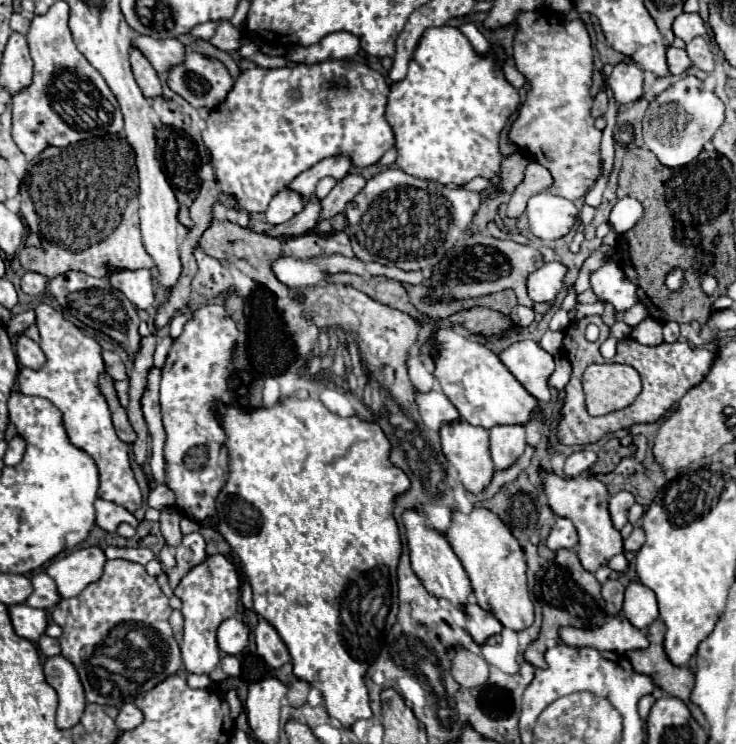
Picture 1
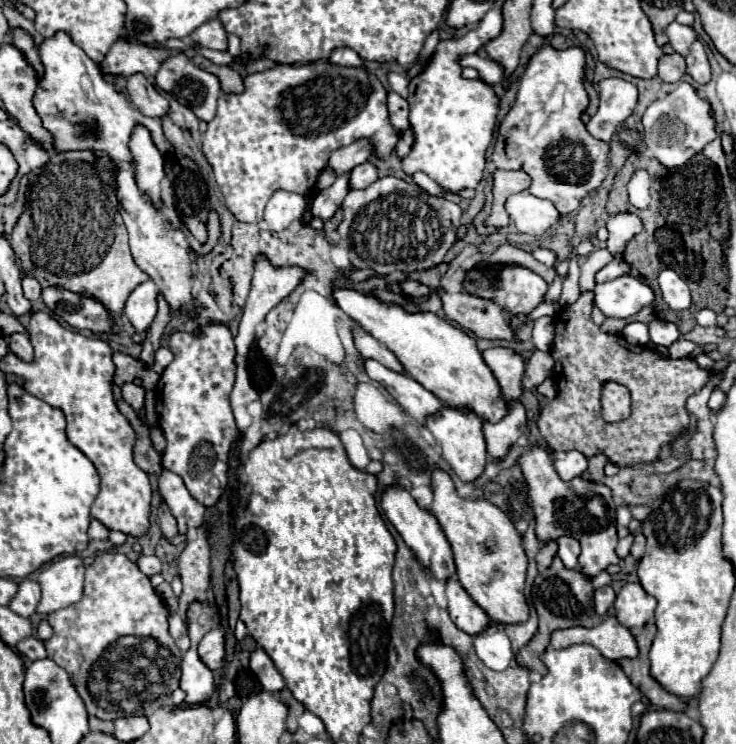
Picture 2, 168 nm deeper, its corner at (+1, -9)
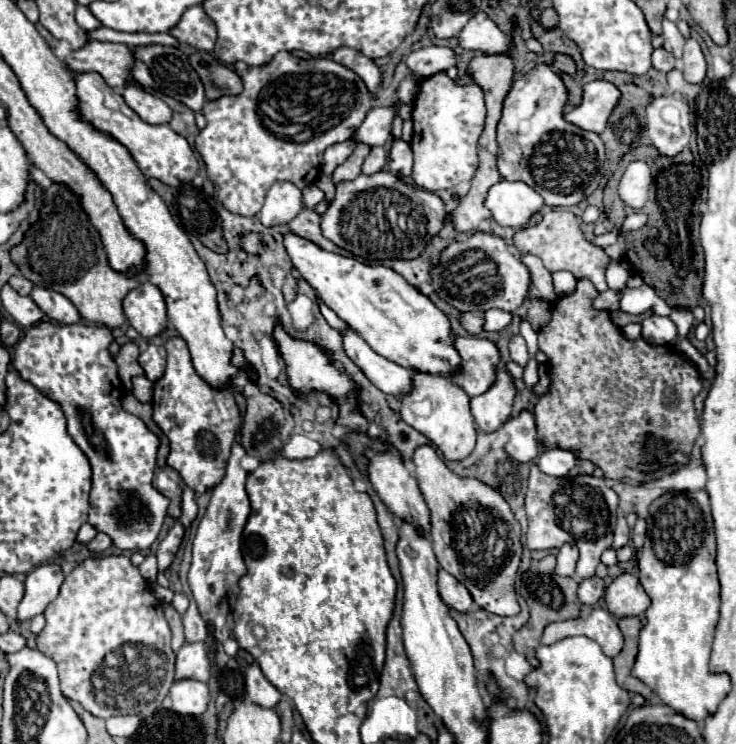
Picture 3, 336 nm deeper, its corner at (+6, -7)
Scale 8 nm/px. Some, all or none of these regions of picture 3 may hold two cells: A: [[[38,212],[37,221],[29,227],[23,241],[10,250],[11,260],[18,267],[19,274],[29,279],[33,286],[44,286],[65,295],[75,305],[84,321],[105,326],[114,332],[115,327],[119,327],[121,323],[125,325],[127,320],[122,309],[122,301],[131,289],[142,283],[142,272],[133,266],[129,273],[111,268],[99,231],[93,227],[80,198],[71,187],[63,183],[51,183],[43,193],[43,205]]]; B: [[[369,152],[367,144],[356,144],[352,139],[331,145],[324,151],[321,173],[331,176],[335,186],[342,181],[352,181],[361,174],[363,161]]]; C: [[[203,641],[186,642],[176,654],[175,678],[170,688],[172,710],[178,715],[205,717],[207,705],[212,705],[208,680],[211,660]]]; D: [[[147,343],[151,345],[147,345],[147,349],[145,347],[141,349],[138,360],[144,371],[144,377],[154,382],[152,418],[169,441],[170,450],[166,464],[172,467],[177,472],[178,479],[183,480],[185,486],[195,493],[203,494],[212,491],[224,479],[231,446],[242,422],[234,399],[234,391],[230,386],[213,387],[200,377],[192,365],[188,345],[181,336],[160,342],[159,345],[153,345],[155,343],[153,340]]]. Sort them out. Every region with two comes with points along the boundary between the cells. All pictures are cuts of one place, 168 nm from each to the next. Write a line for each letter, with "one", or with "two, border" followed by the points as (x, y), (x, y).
A: one
B: two, border (356, 144), (354, 149), (331, 173), (331, 176)
C: two, border (174, 680), (178, 678), (195, 678), (207, 683)
D: two, border (163, 343), (162, 345), (166, 353), (164, 370), (162, 375), (153, 381)

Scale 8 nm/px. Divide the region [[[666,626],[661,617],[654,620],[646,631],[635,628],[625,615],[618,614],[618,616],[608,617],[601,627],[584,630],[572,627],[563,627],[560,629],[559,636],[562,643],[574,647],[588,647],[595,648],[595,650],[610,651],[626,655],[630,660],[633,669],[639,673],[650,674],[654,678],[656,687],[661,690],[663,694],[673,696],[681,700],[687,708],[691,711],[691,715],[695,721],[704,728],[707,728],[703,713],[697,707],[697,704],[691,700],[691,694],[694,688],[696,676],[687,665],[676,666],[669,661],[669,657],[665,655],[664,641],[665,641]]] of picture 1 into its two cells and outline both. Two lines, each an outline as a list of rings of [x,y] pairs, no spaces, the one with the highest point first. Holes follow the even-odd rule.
[[[623,614],[609,616],[601,627],[595,629],[563,627],[559,636],[560,641],[568,646],[595,648],[621,655],[630,650],[645,649],[649,646],[646,633],[635,628]]]
[[[661,617],[654,620],[650,627],[646,628],[645,631],[647,638],[649,639],[649,646],[645,649],[630,650],[626,653],[626,658],[630,660],[633,669],[636,669],[639,673],[650,674],[654,678],[656,687],[661,690],[663,688],[663,694],[673,696],[681,700],[687,708],[691,711],[691,715],[695,718],[695,721],[699,723],[704,728],[707,728],[706,721],[704,719],[703,713],[697,707],[697,704],[693,703],[691,700],[691,694],[694,688],[696,676],[693,671],[691,671],[687,665],[676,666],[673,662],[669,661],[669,657],[665,655],[664,641],[666,626]]]

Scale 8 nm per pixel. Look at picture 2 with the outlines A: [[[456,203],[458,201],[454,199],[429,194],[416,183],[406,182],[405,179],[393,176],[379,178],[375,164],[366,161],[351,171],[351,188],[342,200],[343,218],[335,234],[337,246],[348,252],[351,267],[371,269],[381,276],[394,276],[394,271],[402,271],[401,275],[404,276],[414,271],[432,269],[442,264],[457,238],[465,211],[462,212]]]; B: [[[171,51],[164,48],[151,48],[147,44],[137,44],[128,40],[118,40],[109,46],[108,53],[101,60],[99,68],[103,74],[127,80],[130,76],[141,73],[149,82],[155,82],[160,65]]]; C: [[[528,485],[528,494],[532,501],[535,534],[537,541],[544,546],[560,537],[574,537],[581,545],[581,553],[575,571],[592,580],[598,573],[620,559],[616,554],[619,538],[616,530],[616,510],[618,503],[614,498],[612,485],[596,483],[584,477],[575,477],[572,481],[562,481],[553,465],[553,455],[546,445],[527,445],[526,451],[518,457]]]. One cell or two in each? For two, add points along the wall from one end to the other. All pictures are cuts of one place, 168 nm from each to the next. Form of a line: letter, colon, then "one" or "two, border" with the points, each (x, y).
A: two, border (379, 178), (364, 188), (351, 188)
B: one
C: one

